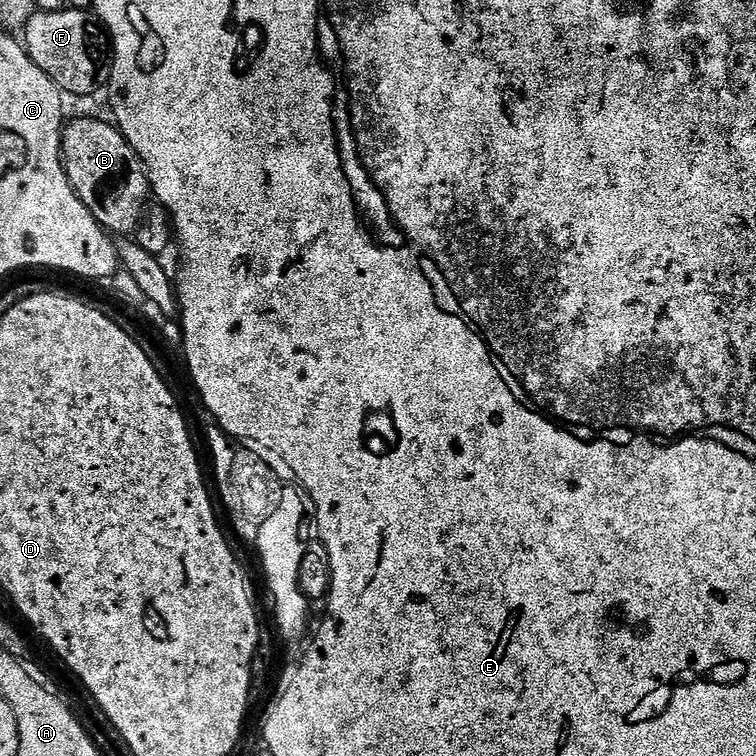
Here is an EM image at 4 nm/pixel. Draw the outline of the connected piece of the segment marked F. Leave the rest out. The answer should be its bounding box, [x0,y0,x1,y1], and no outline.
[22,6,110,96]

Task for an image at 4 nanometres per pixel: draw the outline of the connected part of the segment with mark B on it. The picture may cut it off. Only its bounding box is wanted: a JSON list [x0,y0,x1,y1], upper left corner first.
[60,120,150,238]

